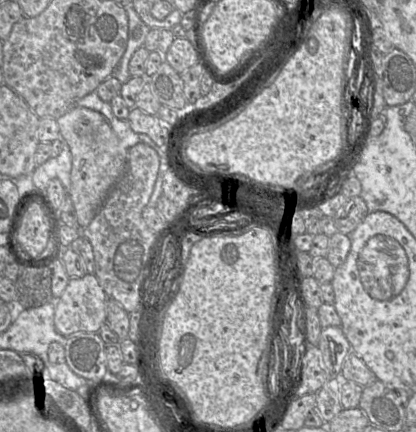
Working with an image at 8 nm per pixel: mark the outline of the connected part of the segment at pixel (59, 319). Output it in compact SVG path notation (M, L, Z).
M94 274L70 277L61 297L55 301L54 325L56 330L70 336L77 332L99 332L106 322L107 295Z

